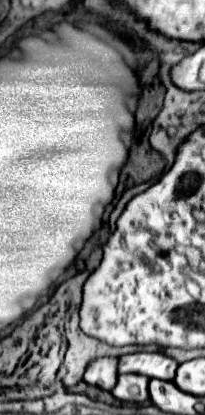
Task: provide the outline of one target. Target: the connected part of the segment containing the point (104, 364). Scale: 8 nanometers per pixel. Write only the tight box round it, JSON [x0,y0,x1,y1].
[84,358,118,390]

